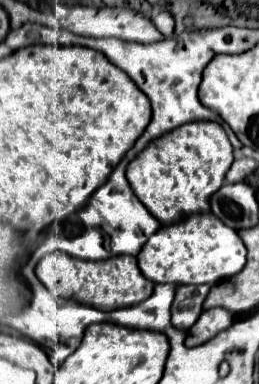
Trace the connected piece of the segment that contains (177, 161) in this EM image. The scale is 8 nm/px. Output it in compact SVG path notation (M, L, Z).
M192 121L150 141L148 147L128 163L126 179L146 209L162 225L170 225L194 213L210 211L210 197L224 185L232 159L232 145L220 123Z

